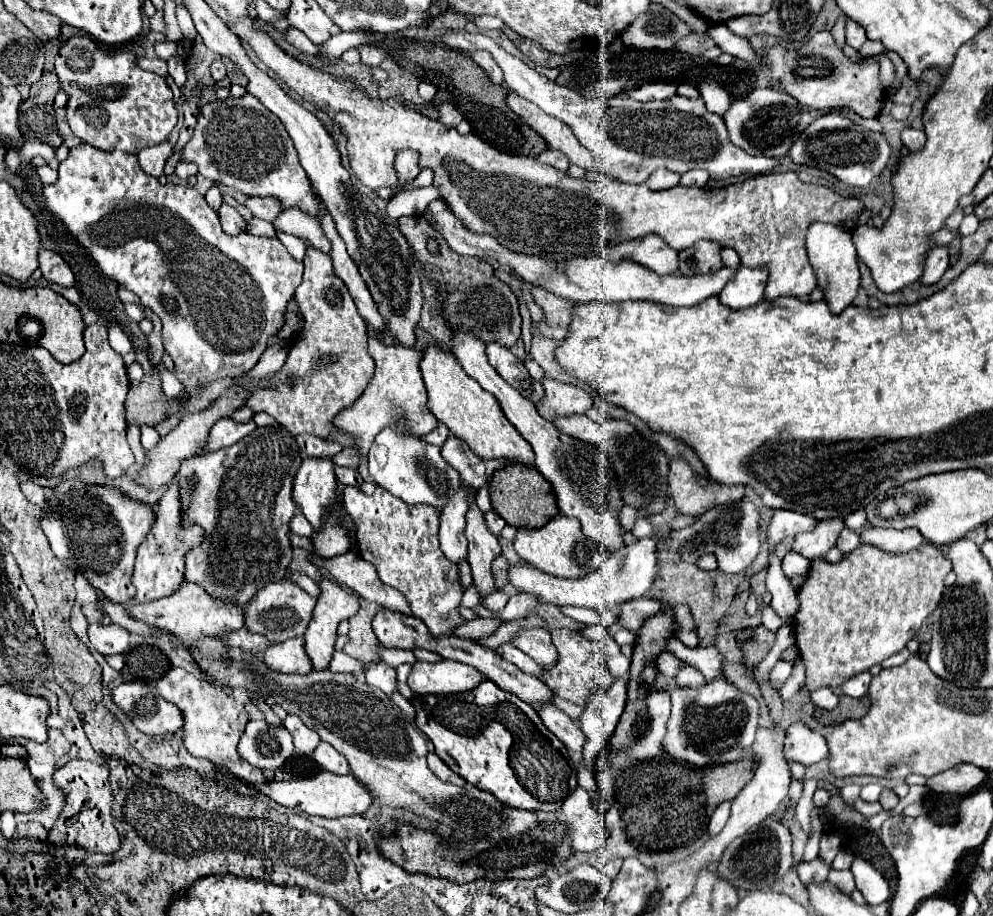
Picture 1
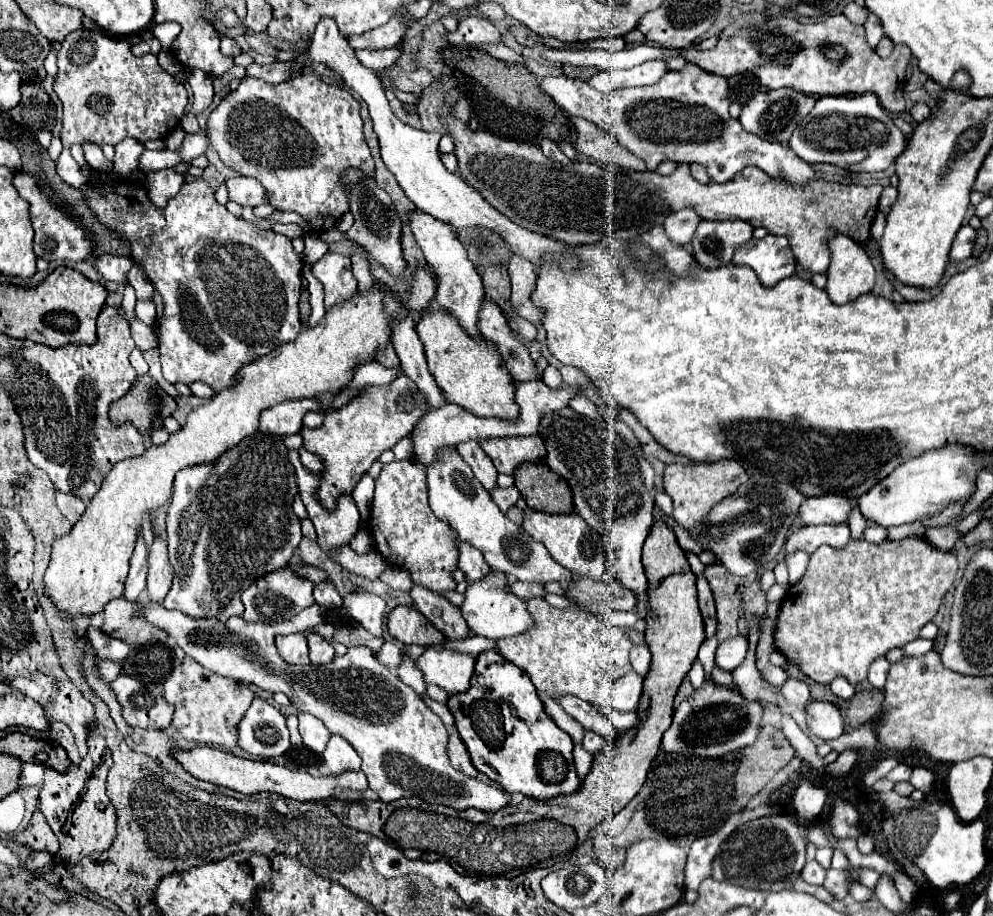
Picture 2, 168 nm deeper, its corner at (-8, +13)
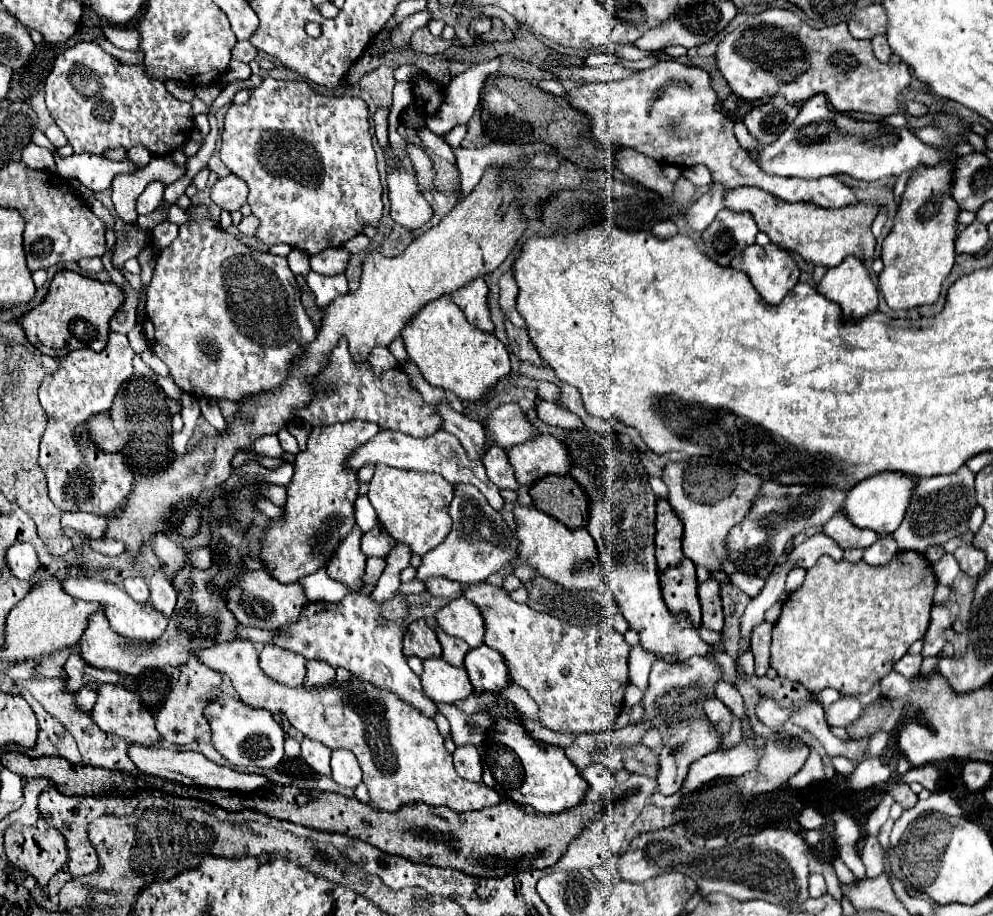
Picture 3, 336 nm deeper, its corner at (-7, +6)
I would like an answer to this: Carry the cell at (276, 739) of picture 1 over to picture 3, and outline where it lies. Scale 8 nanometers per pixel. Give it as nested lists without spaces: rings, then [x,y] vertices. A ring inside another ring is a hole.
[[[219,694],[207,708],[205,718],[213,730],[213,746],[219,754],[223,754],[235,766],[257,766],[257,768],[273,768],[283,758],[283,742],[285,730],[273,718],[269,710],[245,706],[241,700],[235,700],[229,694]]]

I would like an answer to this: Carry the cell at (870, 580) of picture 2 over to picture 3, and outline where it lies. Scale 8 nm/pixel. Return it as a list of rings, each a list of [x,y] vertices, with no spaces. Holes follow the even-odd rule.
[[[899,552],[885,566],[869,566],[865,560],[835,562],[829,556],[821,556],[817,564],[807,570],[803,586],[791,592],[783,602],[781,616],[773,626],[771,666],[781,678],[799,682],[811,692],[835,688],[845,696],[867,694],[881,676],[893,670],[893,664],[909,646],[925,636],[937,584],[933,566],[919,552]]]

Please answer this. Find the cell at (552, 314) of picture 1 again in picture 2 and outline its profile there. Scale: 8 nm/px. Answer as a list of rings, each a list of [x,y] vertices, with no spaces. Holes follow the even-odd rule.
[[[514,255],[508,265],[508,275],[510,275],[510,283],[512,283],[510,301],[512,301],[514,311],[522,319],[528,319],[534,325],[538,325],[538,321],[542,319],[542,309],[538,309],[530,301],[530,289],[534,289],[534,283],[536,283],[536,271],[534,271],[532,263],[526,261],[524,257]]]

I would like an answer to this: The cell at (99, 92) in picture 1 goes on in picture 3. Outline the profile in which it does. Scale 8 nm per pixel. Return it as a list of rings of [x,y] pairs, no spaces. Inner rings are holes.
[[[79,42],[55,58],[53,70],[45,80],[45,100],[51,116],[55,118],[55,124],[63,130],[75,154],[91,152],[101,156],[105,150],[113,150],[119,146],[129,150],[137,144],[143,144],[145,148],[149,148],[151,154],[165,156],[181,148],[189,140],[187,134],[191,134],[193,130],[191,104],[173,98],[165,90],[163,82],[149,78],[143,64],[137,66],[121,64],[117,58],[109,56],[95,42]]]

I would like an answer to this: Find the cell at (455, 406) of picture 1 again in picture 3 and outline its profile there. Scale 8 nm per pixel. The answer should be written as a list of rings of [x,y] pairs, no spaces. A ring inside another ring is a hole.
[[[441,296],[421,308],[421,312],[403,328],[401,338],[409,358],[421,368],[429,384],[453,392],[459,400],[471,404],[485,400],[487,394],[511,374],[505,344],[497,340],[495,334],[471,328],[465,314],[449,296]]]

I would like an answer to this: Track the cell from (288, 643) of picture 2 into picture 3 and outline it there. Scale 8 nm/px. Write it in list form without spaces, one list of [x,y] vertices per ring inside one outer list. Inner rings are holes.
[[[265,646],[259,656],[261,668],[269,678],[285,686],[301,686],[305,680],[305,658],[279,646]]]

